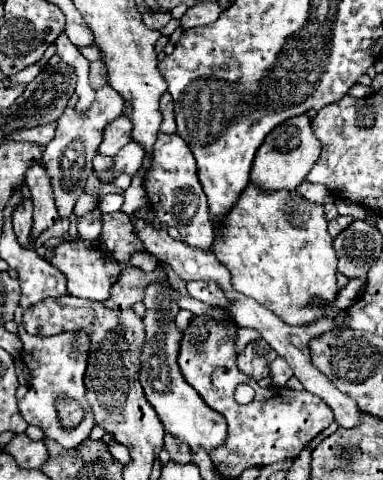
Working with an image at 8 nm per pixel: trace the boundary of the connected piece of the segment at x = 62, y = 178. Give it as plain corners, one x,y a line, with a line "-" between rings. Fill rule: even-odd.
105,85
95,93
95,101
85,113
75,111
75,107
67,107
65,113
59,117
55,137
43,151
43,165
53,181
55,203
61,217
71,215
77,197
85,191
87,177
93,173
93,157
103,139
103,129
107,123
111,123
115,117
121,115
123,103
125,103
123,97

